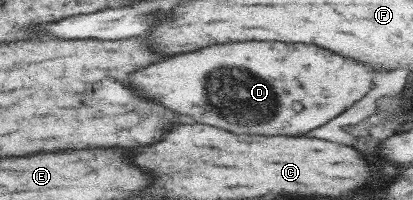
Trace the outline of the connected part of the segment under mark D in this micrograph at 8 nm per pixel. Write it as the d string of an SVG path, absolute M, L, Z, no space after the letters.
M243 41L210 45L195 51L174 54L157 60L130 77L133 90L141 96L158 101L177 113L189 115L199 123L227 129L237 135L303 135L361 99L374 83L372 77L383 71L368 68L351 58L339 57L315 45L291 45L280 41Z

